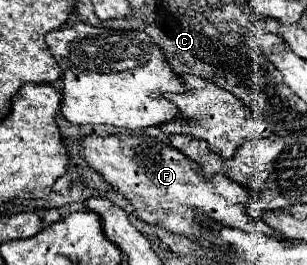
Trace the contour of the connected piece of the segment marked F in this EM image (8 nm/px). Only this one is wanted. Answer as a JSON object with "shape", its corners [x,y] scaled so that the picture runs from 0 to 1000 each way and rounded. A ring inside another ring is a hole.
{"shape":[[[287,509],[267,525],[261,547],[261,585],[274,592],[274,615],[306,638],[319,660],[332,660],[345,675],[345,691],[358,691],[404,751],[436,758],[450,774],[436,774],[450,819],[476,842],[495,849],[521,849],[560,879],[599,887],[599,894],[632,894],[632,902],[658,902],[678,917],[697,917],[704,902],[671,879],[664,864],[645,857],[638,826],[632,826],[632,796],[645,789],[664,811],[678,811],[684,826],[736,849],[736,857],[762,857],[782,872],[827,872],[827,879],[886,879],[893,894],[932,902],[919,879],[893,872],[886,857],[873,857],[866,842],[853,842],[853,826],[840,819],[814,819],[808,789],[801,789],[801,758],[814,743],[814,728],[762,691],[756,675],[743,675],[736,660],[684,660],[671,668],[651,630],[625,623],[612,608],[606,585],[593,585],[586,570],[560,562],[547,540],[508,525],[508,517],[482,517],[482,509]],[[547,796],[547,826],[521,826],[534,804]]]}

